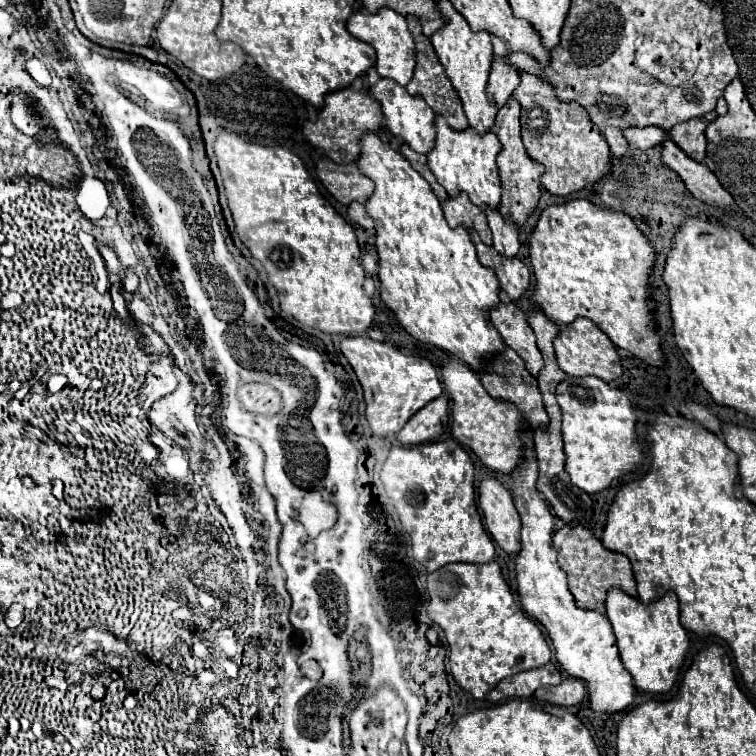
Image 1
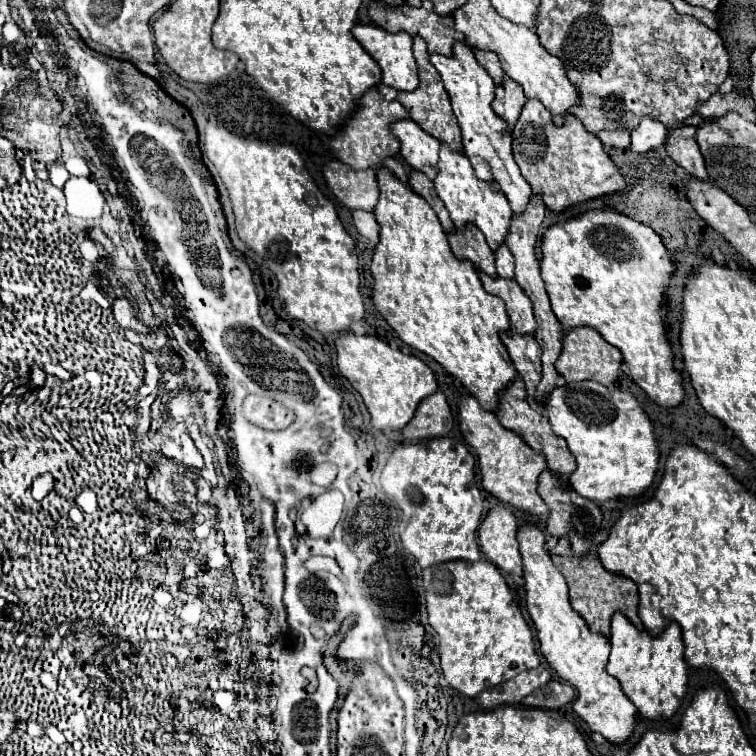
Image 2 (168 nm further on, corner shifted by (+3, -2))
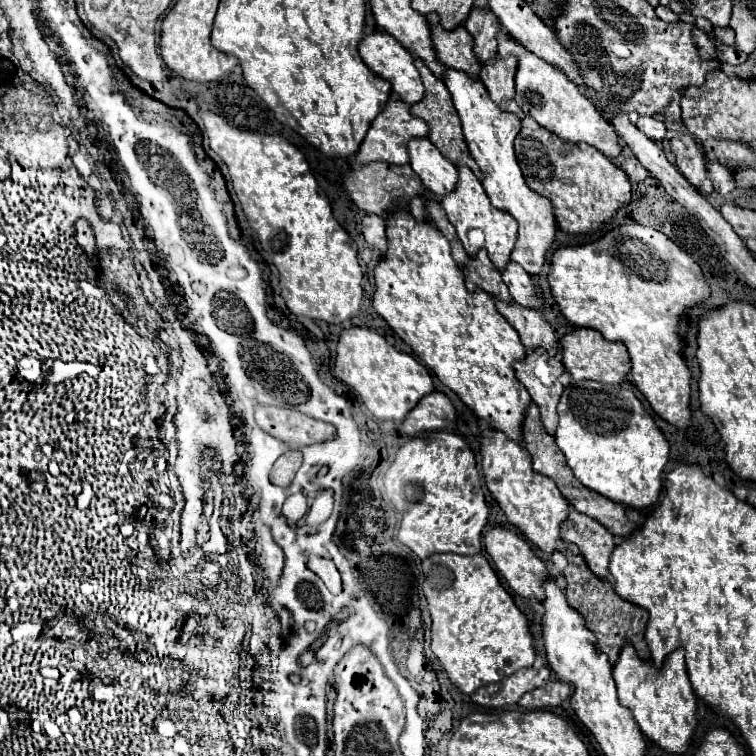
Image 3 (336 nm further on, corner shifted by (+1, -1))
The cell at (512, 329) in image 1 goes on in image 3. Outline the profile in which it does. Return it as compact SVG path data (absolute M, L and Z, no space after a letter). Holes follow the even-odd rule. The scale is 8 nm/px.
M546 349L528 351L524 361L514 363L514 369L516 377L528 389L532 401L540 407L542 423L546 431L552 435L558 423L556 405L562 395L562 383L558 383L558 379L552 379L552 367L548 365Z

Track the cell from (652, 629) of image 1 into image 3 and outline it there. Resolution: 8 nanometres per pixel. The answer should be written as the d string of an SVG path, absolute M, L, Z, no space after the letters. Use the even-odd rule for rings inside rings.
M624 645L612 669L612 677L618 687L620 703L632 709L640 731L670 753L684 753L696 727L696 695L684 665L684 649L674 649L664 659L662 667L654 667L652 661L640 659L634 647Z

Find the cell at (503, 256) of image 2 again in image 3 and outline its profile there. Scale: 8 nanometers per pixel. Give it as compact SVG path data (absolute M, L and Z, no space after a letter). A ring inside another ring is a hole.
M510 261L506 265L506 269L502 269L502 279L510 289L510 295L514 297L516 303L524 305L524 307L534 307L538 309L538 301L534 297L534 285L532 279L528 277L528 273L522 269L522 265L514 265L514 261Z

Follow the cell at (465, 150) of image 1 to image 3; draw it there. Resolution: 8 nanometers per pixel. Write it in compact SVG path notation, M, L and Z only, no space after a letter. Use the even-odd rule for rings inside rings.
M458 165L458 185L454 187L452 193L448 193L442 199L442 207L444 207L450 223L456 227L456 233L458 233L466 253L470 257L474 257L480 249L488 249L488 255L490 255L492 263L496 265L496 269L504 269L504 265L510 261L510 253L514 249L518 225L516 225L514 217L510 217L508 213L502 213L500 209L494 209L490 205L490 199L486 197L482 183L468 167Z

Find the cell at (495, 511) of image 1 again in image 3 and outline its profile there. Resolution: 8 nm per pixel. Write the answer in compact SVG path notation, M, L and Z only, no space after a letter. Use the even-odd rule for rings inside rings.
M492 527L490 531L484 533L484 549L494 561L496 569L502 573L502 577L508 581L510 589L522 597L536 597L542 601L542 581L546 579L548 571L546 565L534 555L530 545L514 531L506 527Z

